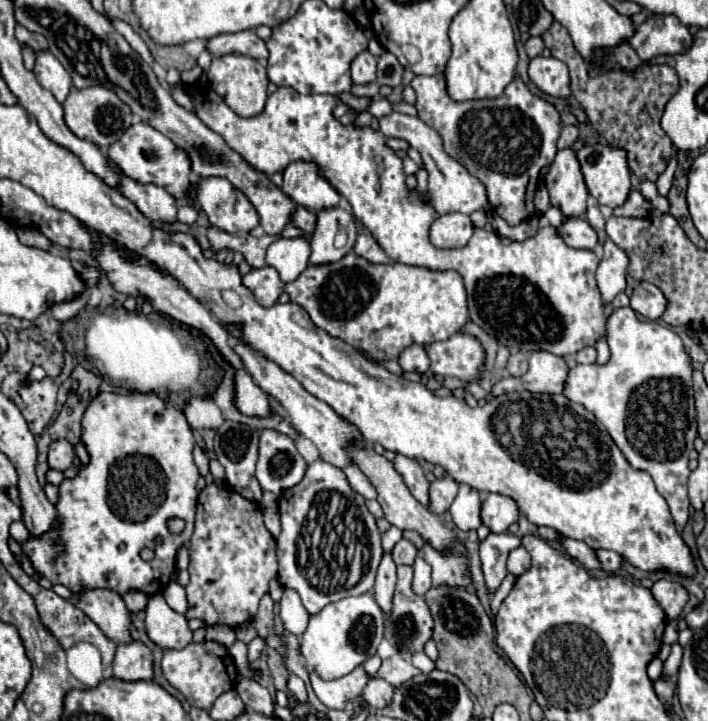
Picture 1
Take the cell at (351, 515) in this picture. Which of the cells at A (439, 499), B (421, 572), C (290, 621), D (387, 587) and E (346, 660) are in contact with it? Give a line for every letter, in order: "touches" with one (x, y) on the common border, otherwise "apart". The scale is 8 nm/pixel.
A: apart
B: apart
C: touches (300, 598)
D: touches (376, 570)
E: touches (340, 599)

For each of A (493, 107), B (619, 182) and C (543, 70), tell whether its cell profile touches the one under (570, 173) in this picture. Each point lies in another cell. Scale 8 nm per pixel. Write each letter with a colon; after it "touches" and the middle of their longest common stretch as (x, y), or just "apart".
A: touches (553, 159)
B: touches (582, 173)
C: apart

